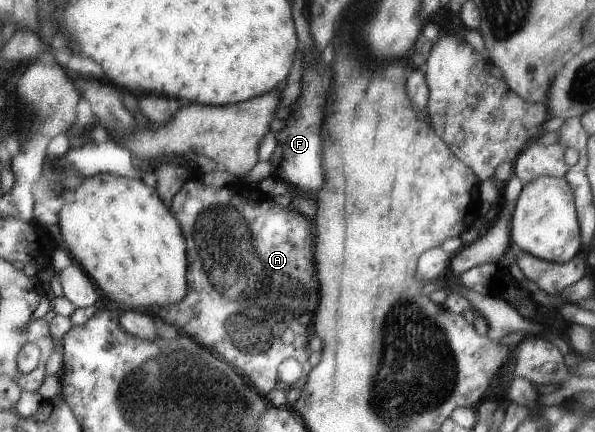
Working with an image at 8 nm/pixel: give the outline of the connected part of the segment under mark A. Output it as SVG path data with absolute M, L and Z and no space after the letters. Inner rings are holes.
M200 178L189 179L183 186L183 189L177 193L173 198L170 210L182 225L183 233L187 237L187 245L189 245L189 259L191 259L191 267L189 267L189 279L191 279L190 291L187 294L187 299L182 299L181 309L177 309L177 305L173 307L153 307L153 313L165 319L171 325L179 325L179 331L192 338L197 342L214 351L215 354L222 357L227 362L231 363L237 371L243 370L245 377L255 384L255 387L263 394L271 393L273 389L282 389L288 392L290 389L301 390L306 386L309 379L311 367L309 357L311 353L307 352L305 345L312 337L313 325L316 311L319 307L321 295L319 295L319 277L317 277L318 267L315 263L315 241L317 239L317 227L314 220L307 218L303 212L297 209L289 209L287 206L281 206L273 201L271 196L264 196L257 186L249 182L237 182L236 184L226 186L210 186ZM289 358L297 358L301 363L303 371L301 377L293 383L293 385L286 384L281 378L279 367Z

